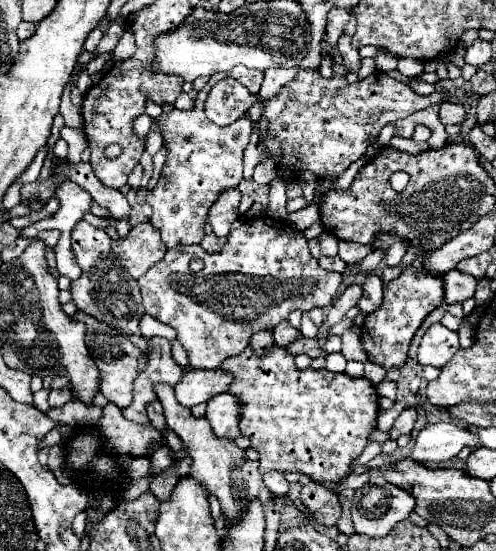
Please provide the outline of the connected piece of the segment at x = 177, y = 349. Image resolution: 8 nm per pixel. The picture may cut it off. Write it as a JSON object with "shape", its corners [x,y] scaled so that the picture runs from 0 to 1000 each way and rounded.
{"shape":[[[343,617],[343,624],[347,624],[347,646],[351,646],[351,653],[359,657],[359,664],[375,668],[379,664],[379,650],[375,650],[375,639],[371,639],[367,624],[359,617]]]}

